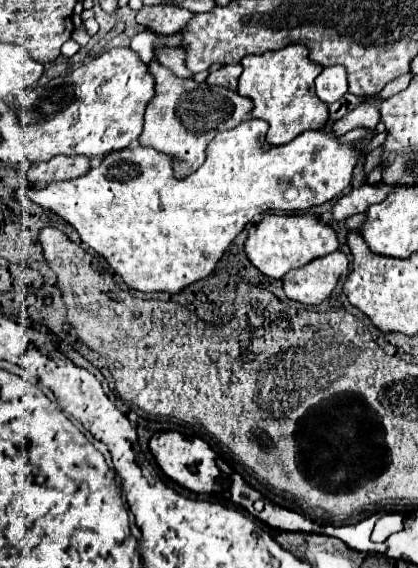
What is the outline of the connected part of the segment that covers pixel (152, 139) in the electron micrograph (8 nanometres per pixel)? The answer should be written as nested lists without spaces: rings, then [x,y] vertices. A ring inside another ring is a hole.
[[[155,59],[149,63],[149,71],[155,77],[157,95],[147,105],[145,123],[139,141],[145,147],[153,147],[161,153],[177,157],[181,165],[177,167],[179,171],[177,175],[181,177],[195,171],[205,161],[205,149],[217,133],[237,127],[251,113],[253,101],[241,97],[237,91],[219,85],[181,79],[173,75],[169,69],[161,67]]]

